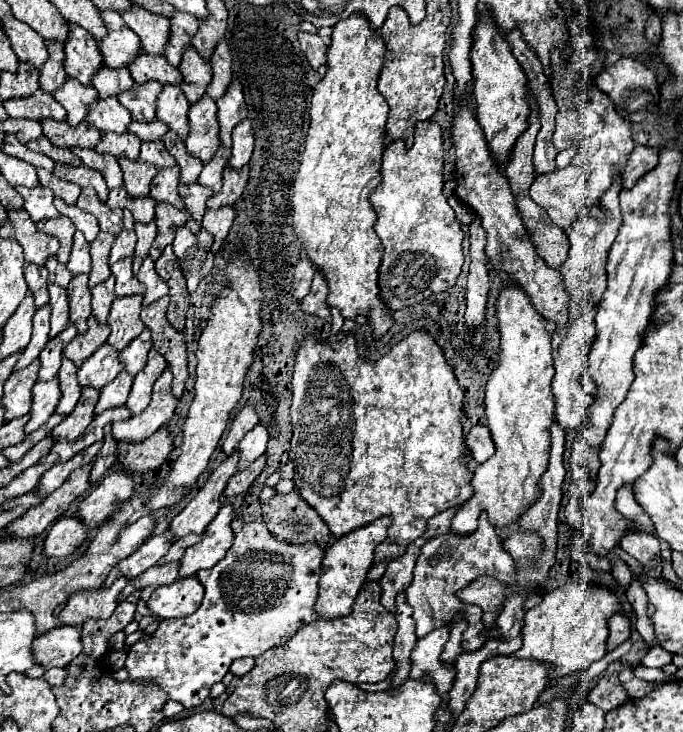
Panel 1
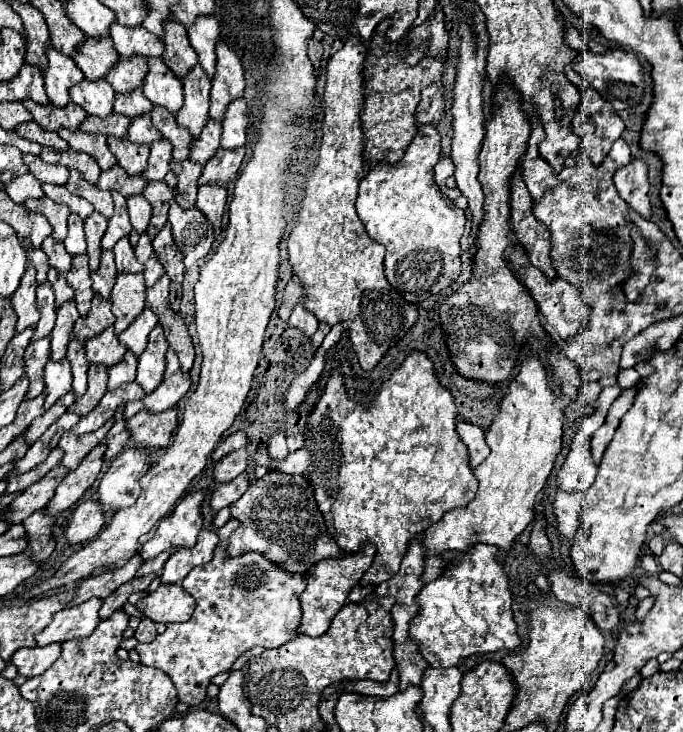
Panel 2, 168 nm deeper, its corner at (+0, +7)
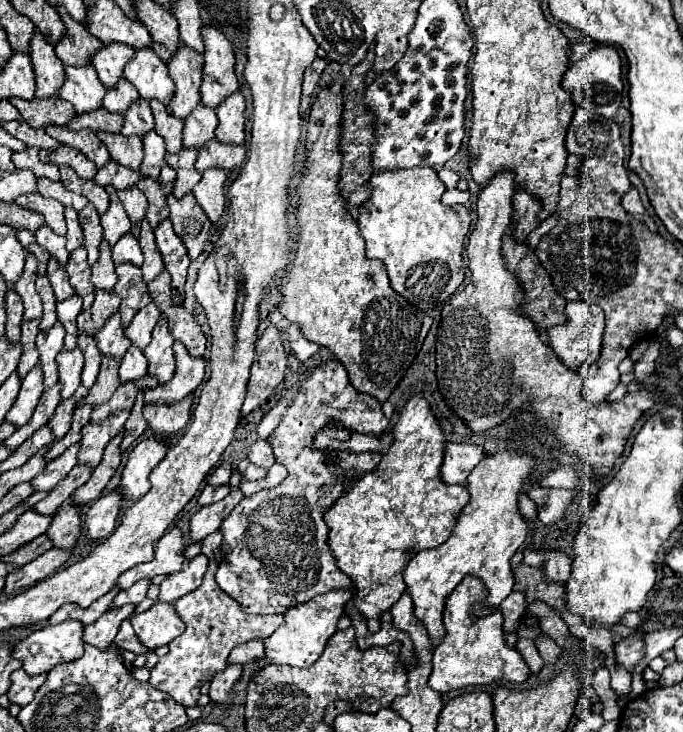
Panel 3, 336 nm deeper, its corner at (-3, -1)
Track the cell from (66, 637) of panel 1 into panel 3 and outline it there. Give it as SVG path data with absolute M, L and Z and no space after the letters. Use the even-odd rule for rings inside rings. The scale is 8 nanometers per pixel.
M16 669L12 673L12 677L10 677L12 679L12 685L8 689L10 701L18 703L20 707L26 705L26 703L30 703L32 697L34 697L34 693L36 693L36 689L46 681L46 677L48 677L48 673L28 675L24 669Z

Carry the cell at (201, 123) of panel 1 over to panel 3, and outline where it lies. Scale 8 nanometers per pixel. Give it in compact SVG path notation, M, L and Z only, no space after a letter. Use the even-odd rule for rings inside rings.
M180 41L178 55L170 61L168 71L170 77L176 83L176 95L170 101L168 109L174 117L186 119L202 101L200 97L200 87L202 87L202 55L194 53L192 49L186 49Z

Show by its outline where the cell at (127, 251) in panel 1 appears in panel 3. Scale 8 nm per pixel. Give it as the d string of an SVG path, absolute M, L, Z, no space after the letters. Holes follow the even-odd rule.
M106 187L106 191L110 195L110 207L104 215L100 215L100 219L102 219L102 227L104 227L104 239L110 243L110 247L114 247L118 243L118 237L122 237L130 231L132 223L126 217L126 211L122 209L116 189Z

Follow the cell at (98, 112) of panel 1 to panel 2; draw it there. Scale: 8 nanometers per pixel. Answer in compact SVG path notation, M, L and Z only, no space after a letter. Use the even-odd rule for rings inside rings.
M83 79L79 85L73 85L69 89L69 97L73 103L83 107L87 115L109 117L113 111L115 91L105 79L99 79L99 81Z

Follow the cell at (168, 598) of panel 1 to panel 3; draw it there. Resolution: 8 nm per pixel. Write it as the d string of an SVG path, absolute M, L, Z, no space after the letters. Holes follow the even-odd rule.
M156 601L148 611L132 617L132 627L140 637L144 647L156 649L160 645L168 645L174 637L182 635L186 625L176 613L174 605Z

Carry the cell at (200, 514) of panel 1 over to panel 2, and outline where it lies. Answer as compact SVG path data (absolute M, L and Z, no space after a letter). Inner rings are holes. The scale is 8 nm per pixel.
M203 491L187 495L173 509L173 513L159 523L153 539L149 539L139 551L143 561L153 559L167 549L185 549L195 545L203 523L203 517L201 517L203 497L205 497Z

